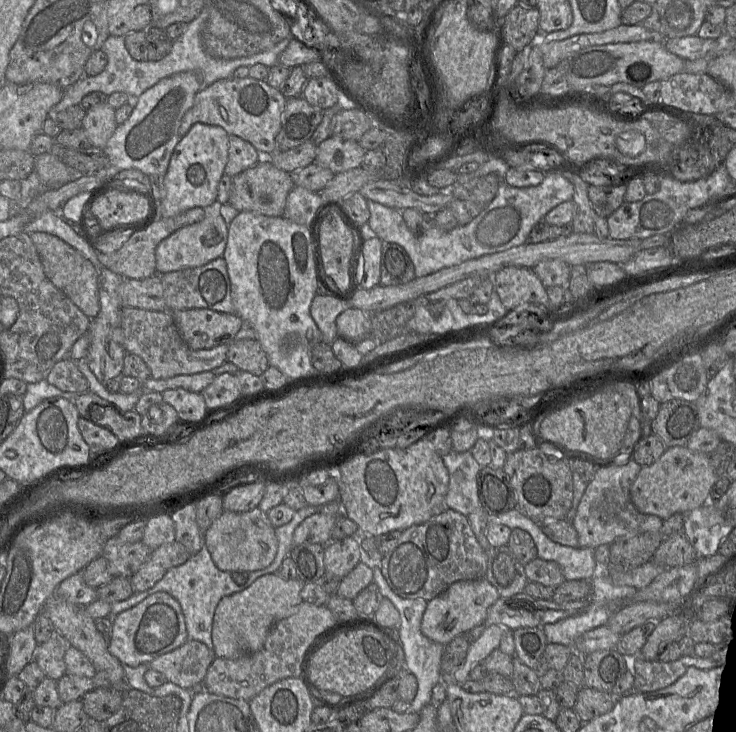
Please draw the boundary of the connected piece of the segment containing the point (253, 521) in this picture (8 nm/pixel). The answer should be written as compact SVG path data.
M259 507L244 512L224 510L205 532L205 547L214 564L222 571L256 571L274 561L278 538L267 513Z

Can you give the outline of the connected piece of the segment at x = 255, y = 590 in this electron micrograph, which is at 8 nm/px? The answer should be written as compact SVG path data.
M278 573L266 574L248 588L221 598L213 618L212 643L216 657L237 659L259 651L272 626L303 602L301 590L305 582L299 578L284 579Z

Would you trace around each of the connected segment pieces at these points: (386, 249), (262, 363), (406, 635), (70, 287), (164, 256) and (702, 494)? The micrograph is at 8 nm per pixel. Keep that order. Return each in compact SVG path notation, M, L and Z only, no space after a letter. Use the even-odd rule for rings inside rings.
M383 241L380 285L405 284L414 278L414 265L406 251L398 244Z
M257 339L233 340L228 345L227 360L241 370L260 376L270 366L266 353Z
M374 565L373 582L377 585L381 595L389 599L399 612L400 625L398 631L404 652L405 669L415 676L418 684L415 698L410 703L406 713L419 713L424 706L430 703L434 686L441 682L441 658L445 645L430 640L421 632L421 621L428 601L422 598L406 599L397 595L389 587L379 565Z
M32 232L30 237L38 251L44 273L48 279L86 316L95 318L100 311L100 301L98 294L99 272L94 265L80 252L54 235Z
M218 205L207 206L204 209L205 217L201 221L176 230L158 244L155 251L158 274L203 266L223 257L228 240L228 225L220 214Z
M686 446L667 447L661 457L649 466L642 466L630 488L630 498L636 509L643 514L656 515L662 520L674 513L688 513L710 500L710 492L719 477L711 466L710 454L690 451Z

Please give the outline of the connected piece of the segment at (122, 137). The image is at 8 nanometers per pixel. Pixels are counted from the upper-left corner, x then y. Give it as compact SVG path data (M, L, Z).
M180 72L161 79L135 100L129 118L117 125L103 152L116 170L138 169L147 175L164 176L175 146L182 138L179 127L184 114L192 107L196 93L202 88L200 75Z

